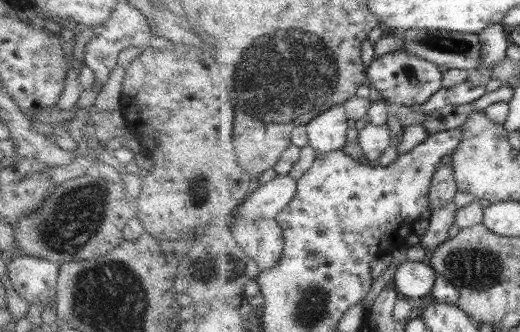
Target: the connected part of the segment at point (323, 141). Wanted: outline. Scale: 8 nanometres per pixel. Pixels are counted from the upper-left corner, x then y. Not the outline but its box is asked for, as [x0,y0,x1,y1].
[306,103,348,155]

